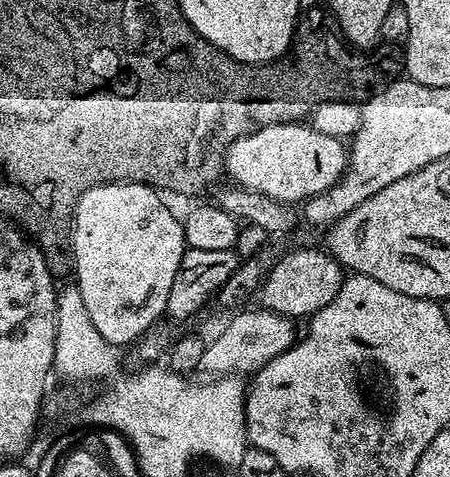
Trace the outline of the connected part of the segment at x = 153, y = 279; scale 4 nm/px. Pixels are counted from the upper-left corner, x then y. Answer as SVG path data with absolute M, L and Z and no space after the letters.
M107 180L81 195L75 209L71 235L75 259L73 278L97 332L101 332L101 336L105 336L105 340L116 348L124 348L123 346L129 345L130 342L138 343L138 338L159 317L164 317L169 288L173 288L174 274L179 271L183 259L183 223L178 217L175 219L174 212L158 197L162 198L150 185L142 181Z

